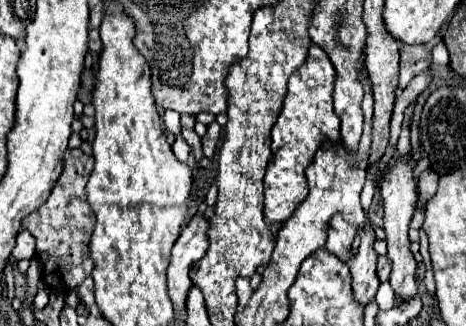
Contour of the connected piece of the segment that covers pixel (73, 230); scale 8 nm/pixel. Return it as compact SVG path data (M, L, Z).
M68 149L64 155L64 169L58 177L46 205L38 207L30 217L22 221L22 227L36 237L36 253L42 261L42 277L48 287L62 291L74 291L86 275L92 273L90 259L90 235L94 229L94 211L86 203L86 183L94 167L94 157L80 149Z

